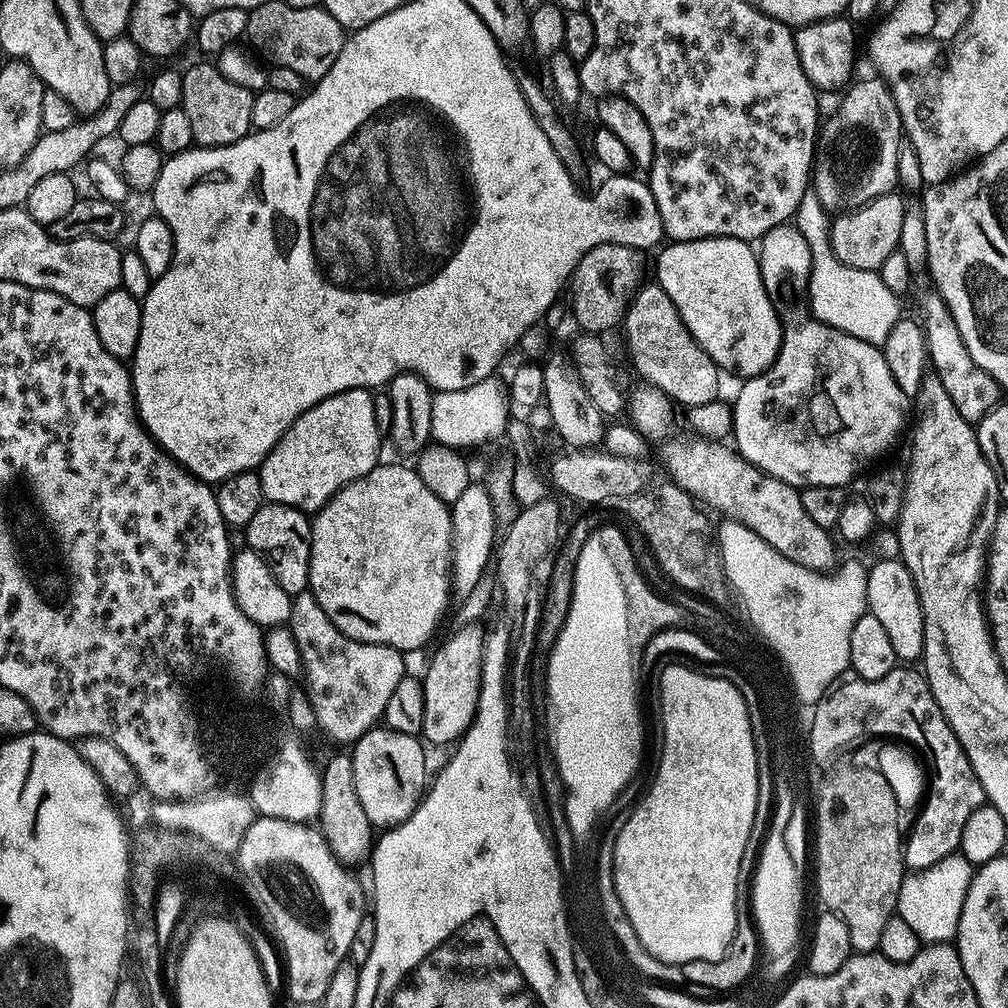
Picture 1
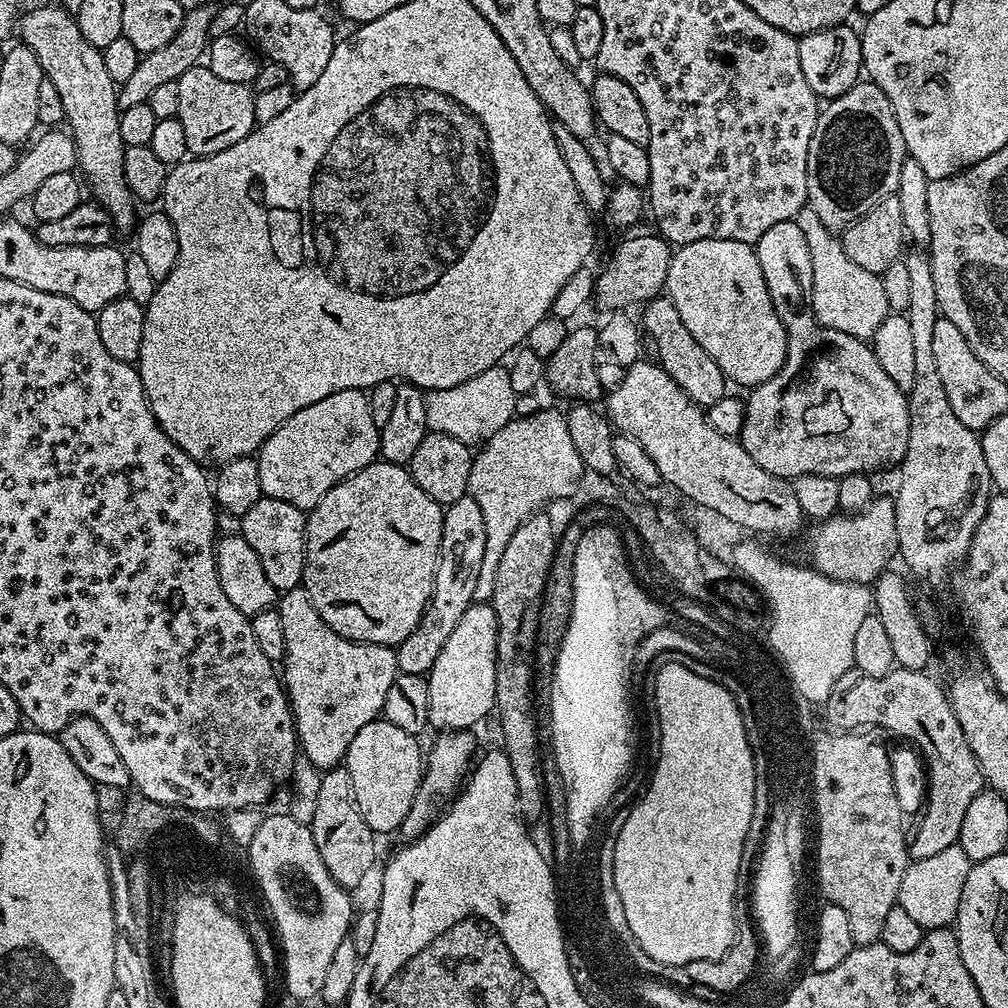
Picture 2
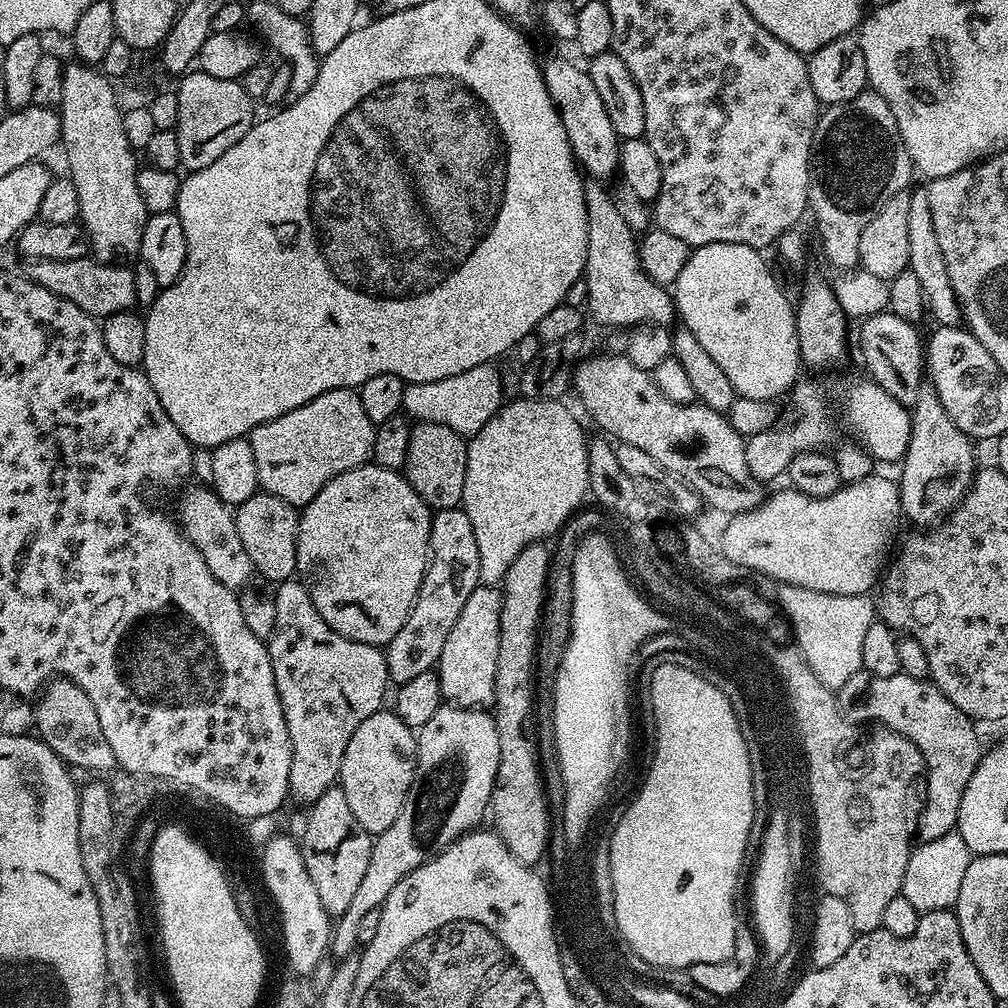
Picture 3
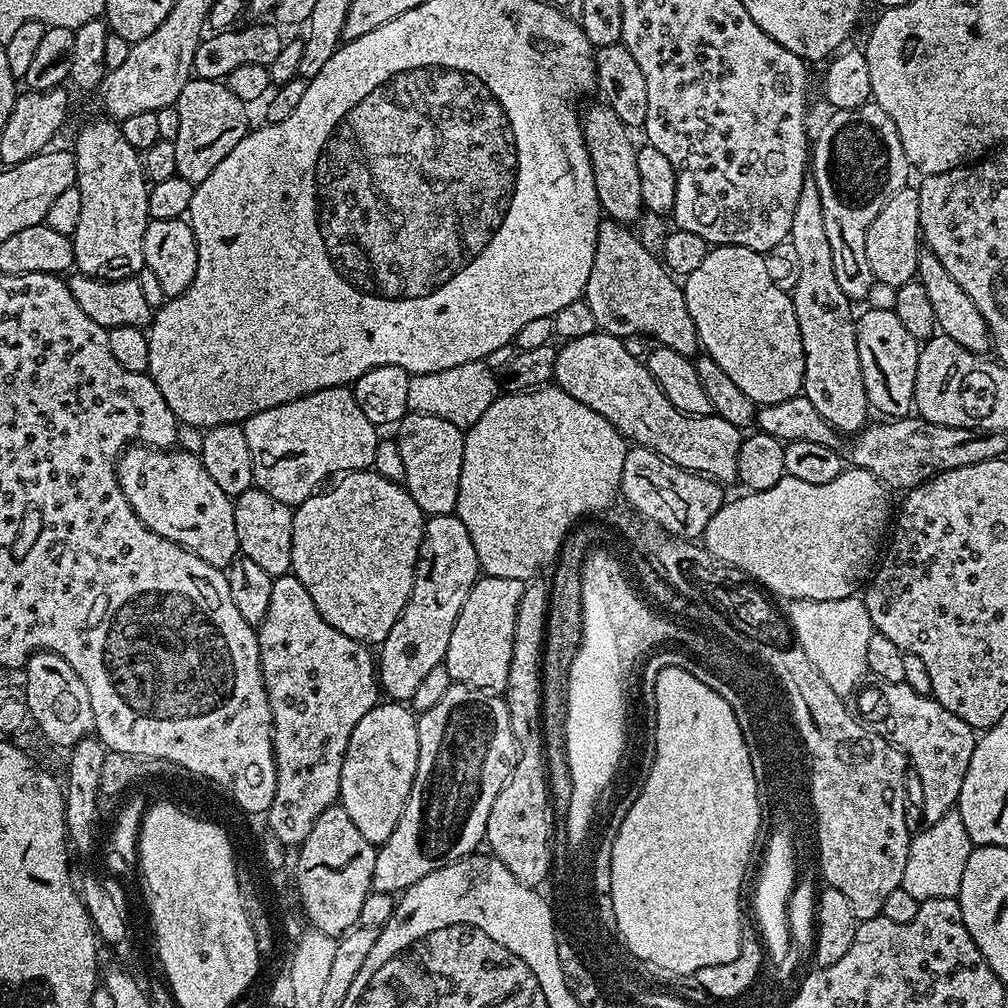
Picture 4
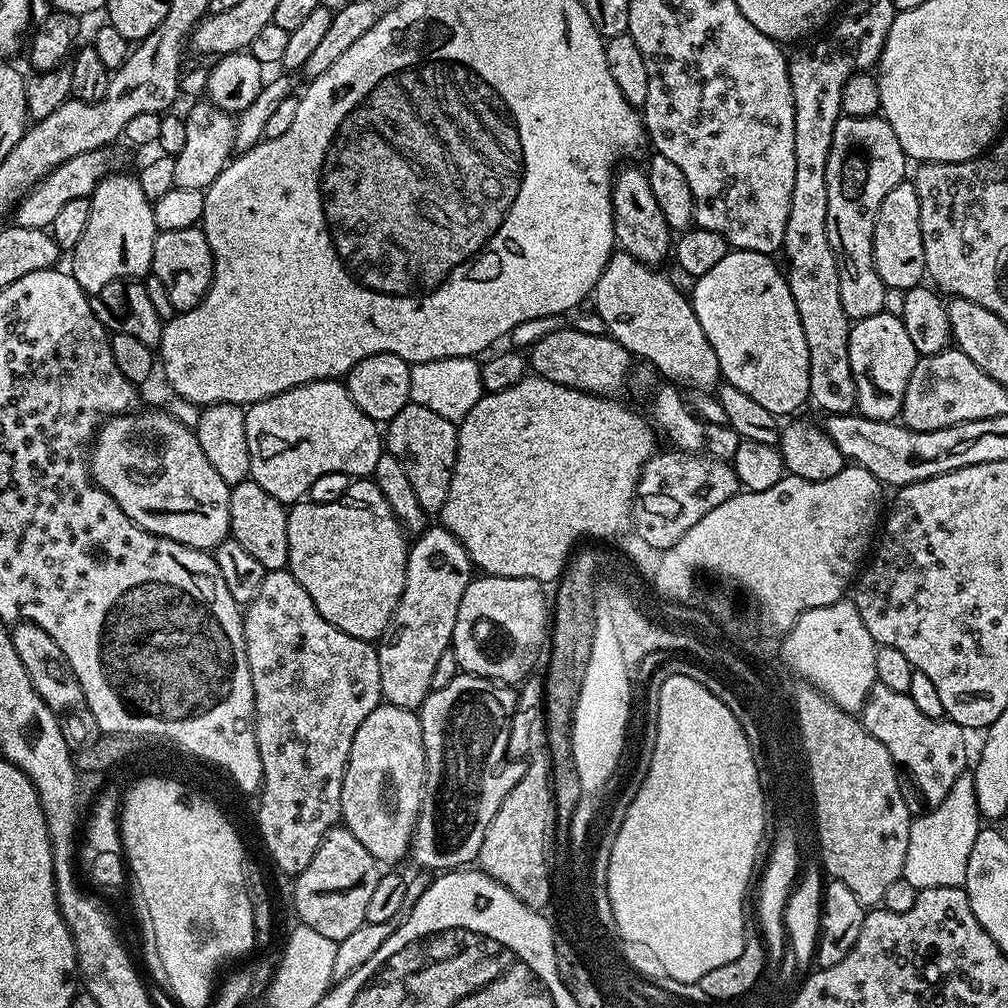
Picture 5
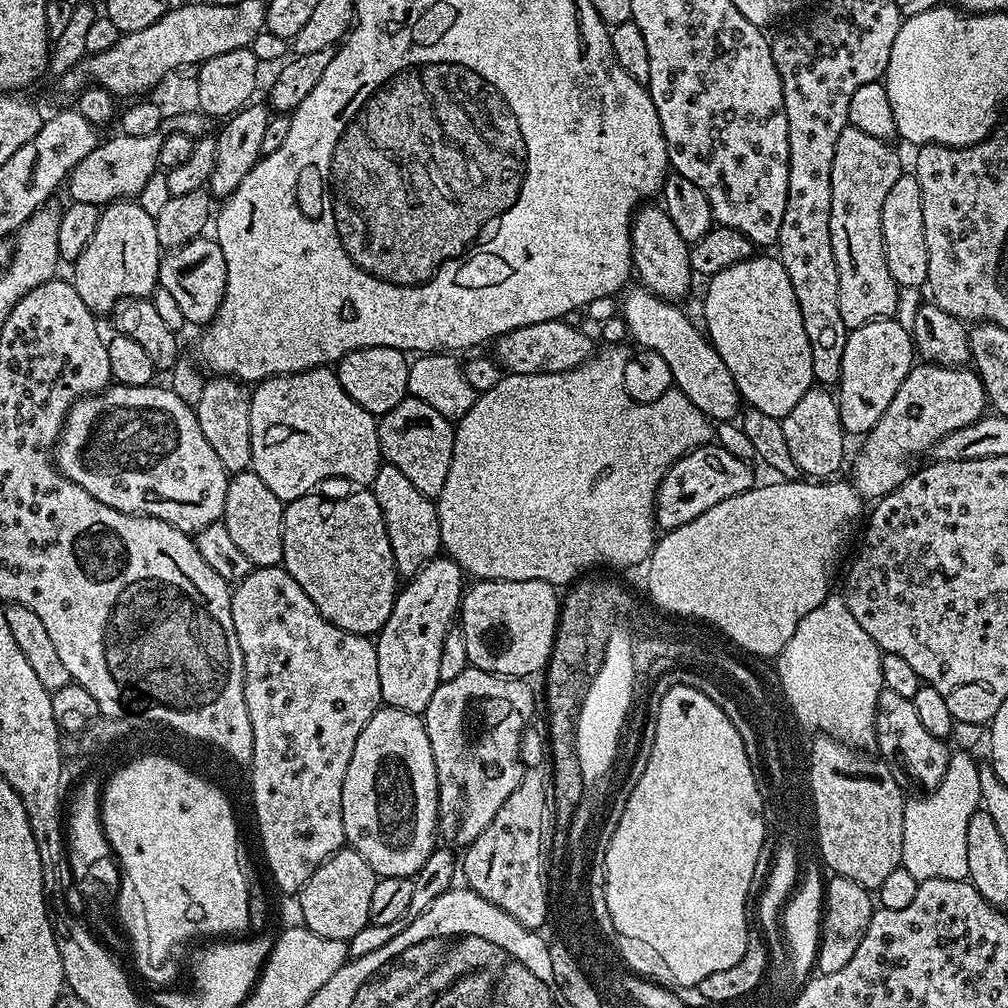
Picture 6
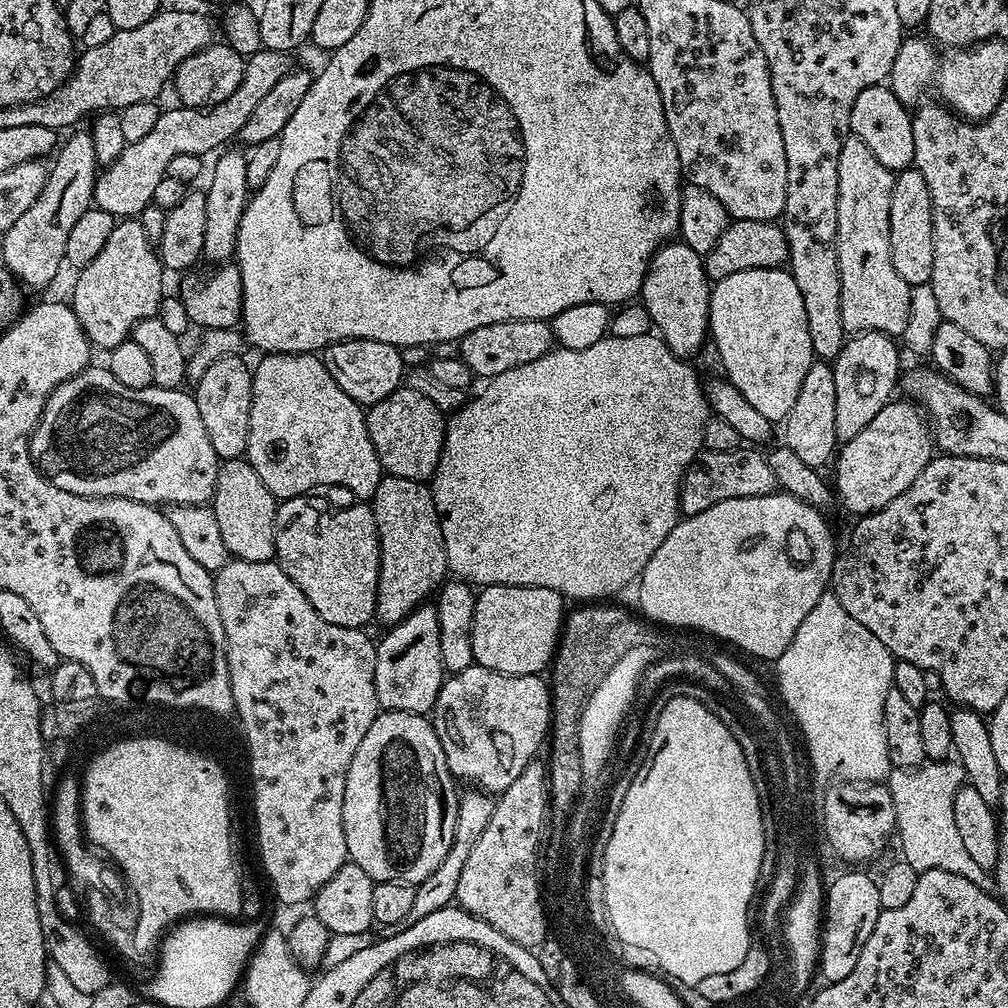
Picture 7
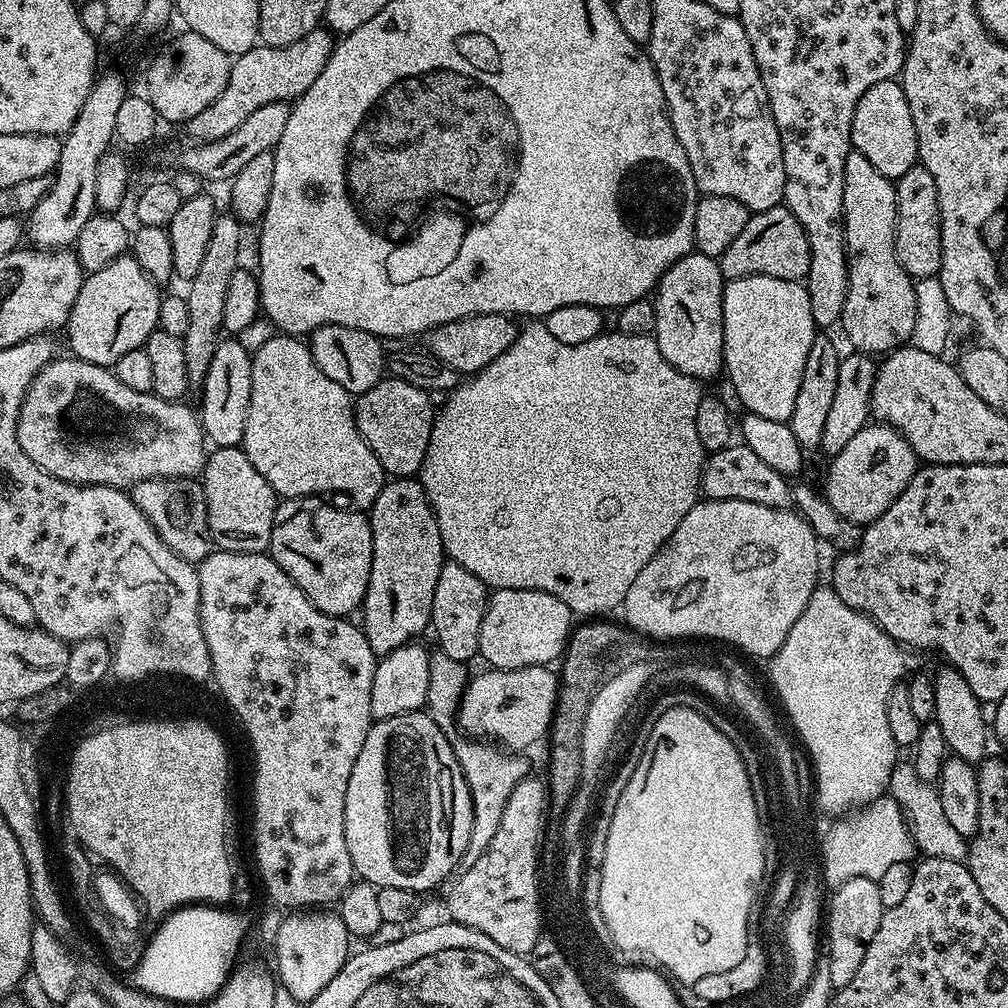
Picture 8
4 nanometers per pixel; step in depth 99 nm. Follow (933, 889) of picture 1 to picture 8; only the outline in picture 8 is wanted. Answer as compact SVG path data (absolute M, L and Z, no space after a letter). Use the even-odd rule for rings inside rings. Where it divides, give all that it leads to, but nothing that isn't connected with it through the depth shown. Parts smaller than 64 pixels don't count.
M897 762L892 767L887 795L895 799L898 806L901 807L911 827L916 847L924 856L950 858L958 861L963 861L967 857L966 837L958 834L958 830L954 830L954 826L950 826L950 821L946 818L945 811L942 810L942 798L939 791L929 781L923 780L911 763Z

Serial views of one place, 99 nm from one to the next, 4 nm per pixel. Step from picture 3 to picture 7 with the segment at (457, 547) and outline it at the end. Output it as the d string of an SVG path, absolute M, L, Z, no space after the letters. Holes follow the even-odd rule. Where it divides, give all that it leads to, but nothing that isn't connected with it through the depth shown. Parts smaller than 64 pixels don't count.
M425 602L385 632L388 633L376 644L374 686L377 705L389 712L431 713L446 679L435 607Z

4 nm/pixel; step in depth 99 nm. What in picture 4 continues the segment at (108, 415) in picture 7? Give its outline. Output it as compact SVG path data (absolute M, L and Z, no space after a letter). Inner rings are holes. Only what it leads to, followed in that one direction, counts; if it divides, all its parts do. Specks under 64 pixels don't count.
M133 443L120 453L116 477L126 502L154 534L198 554L202 562L221 570L227 570L240 555L233 497L214 483L199 455Z

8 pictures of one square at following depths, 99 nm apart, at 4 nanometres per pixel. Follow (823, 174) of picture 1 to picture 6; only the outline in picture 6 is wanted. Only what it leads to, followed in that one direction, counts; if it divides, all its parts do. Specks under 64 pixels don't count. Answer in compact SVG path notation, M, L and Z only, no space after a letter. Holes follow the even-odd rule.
M849 126L842 130L838 147L834 150L834 170L830 170L830 242L834 246L834 258L838 266L838 310L842 314L842 322L850 330L866 322L895 317L896 307L900 304L902 292L894 278L890 278L886 250L882 246L882 205L887 192L902 174L900 156L892 146L887 140L866 134L866 130Z

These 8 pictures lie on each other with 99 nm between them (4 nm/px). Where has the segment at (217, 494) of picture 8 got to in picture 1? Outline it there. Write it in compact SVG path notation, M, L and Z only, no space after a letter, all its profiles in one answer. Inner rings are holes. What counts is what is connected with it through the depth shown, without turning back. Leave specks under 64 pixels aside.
M266 502L248 523L246 535L247 547L268 563L274 578L278 578L278 586L282 586L282 590L286 590L289 596L294 598L308 588L312 520L305 513L285 504Z

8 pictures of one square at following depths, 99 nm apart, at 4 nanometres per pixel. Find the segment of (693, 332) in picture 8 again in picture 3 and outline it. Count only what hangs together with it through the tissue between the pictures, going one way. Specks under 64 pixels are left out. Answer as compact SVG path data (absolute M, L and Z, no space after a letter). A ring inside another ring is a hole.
M552 56L542 64L544 81L552 101L556 103L556 109L560 111L562 126L568 135L568 141L572 147L572 154L576 157L579 167L591 176L591 179L611 181L611 176L617 175L620 166L620 145L622 143L620 135L614 130L614 122L610 122L610 114L606 114L606 105L603 104L598 89L594 82L590 82L590 74L583 67L571 64L568 60L563 60L560 56Z

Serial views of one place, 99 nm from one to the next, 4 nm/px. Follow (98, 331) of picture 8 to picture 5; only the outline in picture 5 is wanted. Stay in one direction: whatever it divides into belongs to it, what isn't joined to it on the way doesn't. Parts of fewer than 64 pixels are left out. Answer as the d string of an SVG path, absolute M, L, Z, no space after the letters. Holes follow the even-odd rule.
M105 174L88 197L90 218L86 218L86 230L78 246L70 252L72 276L78 286L89 294L103 293L100 291L110 287L115 280L144 278L152 271L154 238L158 231L154 222L153 201L142 194L142 186L135 175L112 175Z

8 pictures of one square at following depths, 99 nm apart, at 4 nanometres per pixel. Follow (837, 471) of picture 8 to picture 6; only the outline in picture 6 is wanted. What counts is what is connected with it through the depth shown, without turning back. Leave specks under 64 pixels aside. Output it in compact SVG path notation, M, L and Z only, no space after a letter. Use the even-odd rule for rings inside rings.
M927 362L913 363L906 374L902 386L898 386L898 394L894 394L890 406L886 406L886 414L878 418L878 422L863 437L864 445L852 464L850 483L865 501L872 502L881 496L890 494L910 474L915 456L931 453L932 448L942 437L958 430L962 426L970 426L985 415L988 395L984 393L984 383L971 367L961 366L947 368L941 364Z

